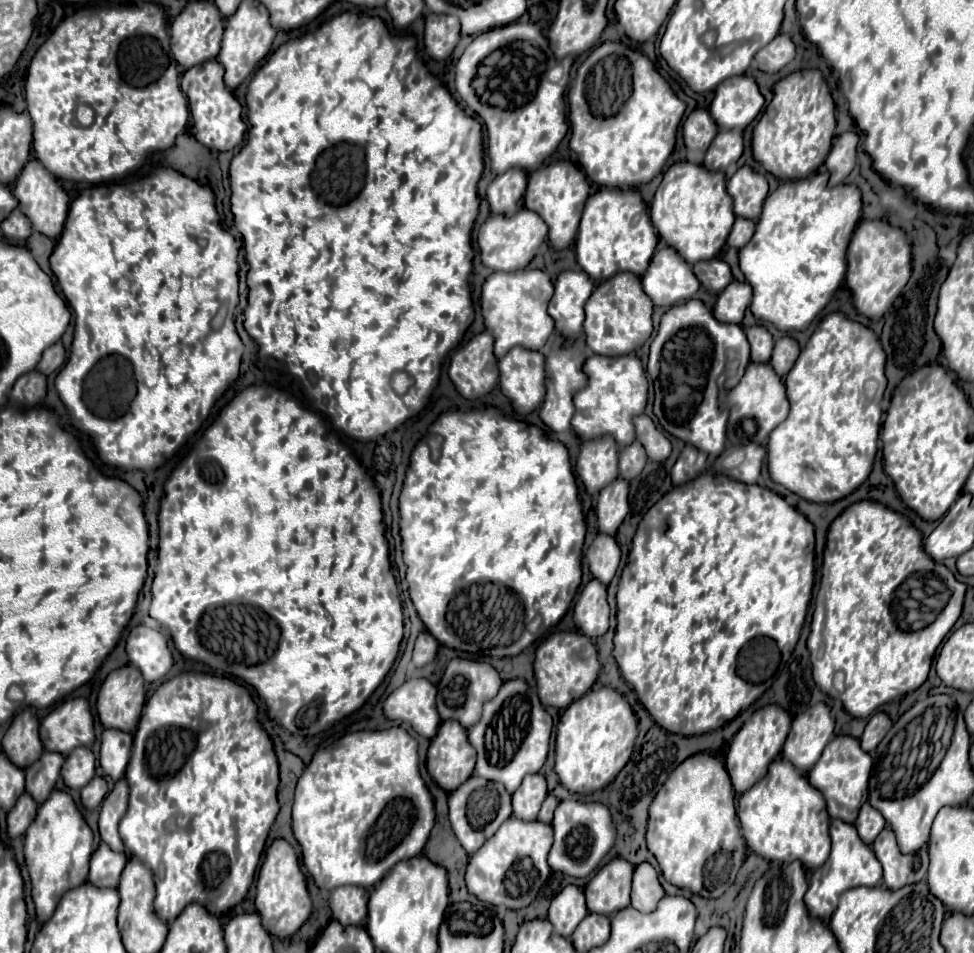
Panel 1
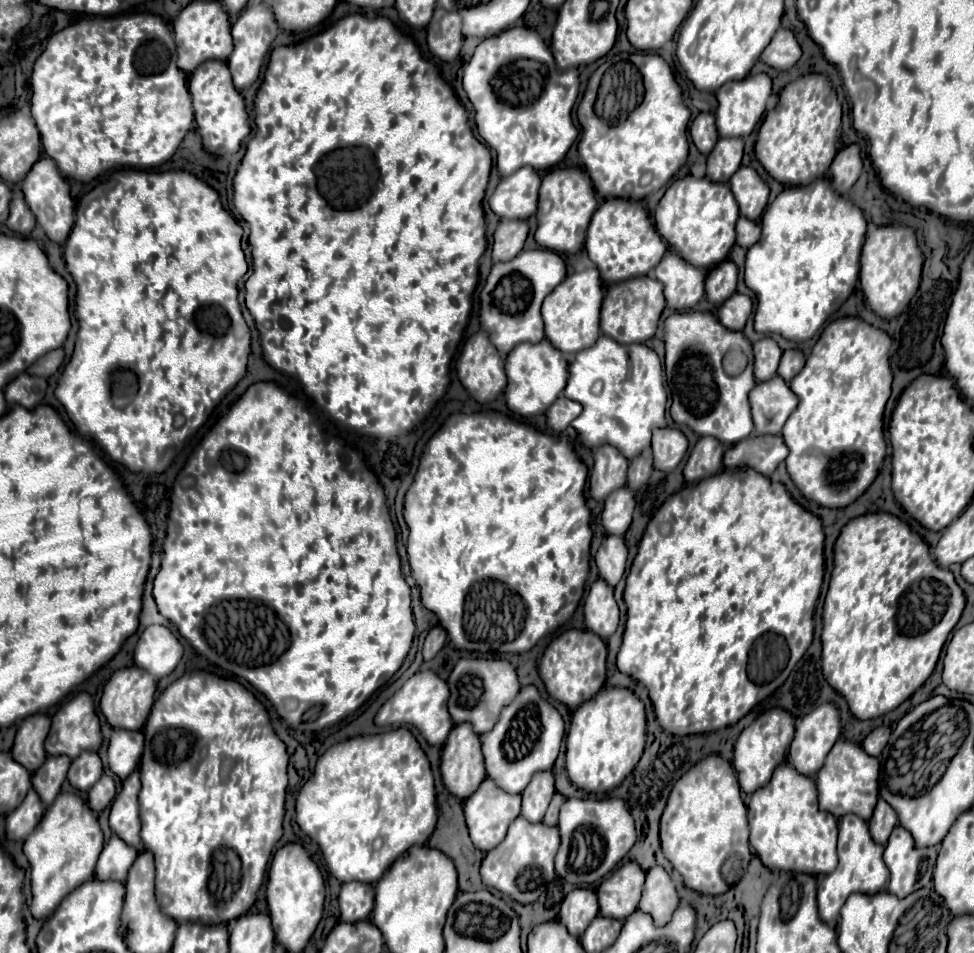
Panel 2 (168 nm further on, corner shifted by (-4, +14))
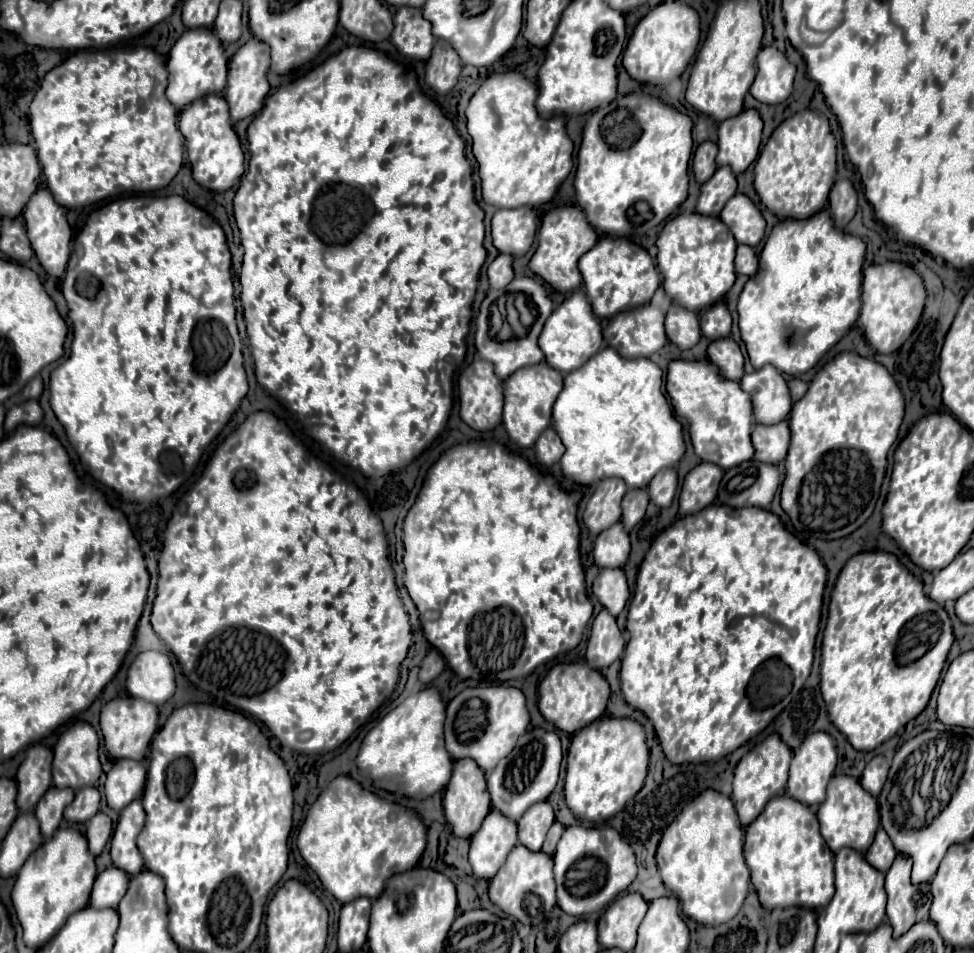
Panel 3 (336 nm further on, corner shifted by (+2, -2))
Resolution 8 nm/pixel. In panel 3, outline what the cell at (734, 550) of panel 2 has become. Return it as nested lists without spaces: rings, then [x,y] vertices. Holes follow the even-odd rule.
[[[712,504],[696,514],[678,518],[652,542],[638,568],[634,596],[628,606],[626,630],[630,632],[630,640],[626,644],[624,658],[622,658],[620,688],[626,702],[632,708],[642,710],[650,718],[656,736],[660,740],[662,752],[672,764],[716,762],[726,754],[734,752],[738,746],[748,742],[758,732],[762,732],[784,710],[784,706],[792,700],[792,696],[802,688],[802,684],[810,676],[824,586],[826,586],[826,566],[822,564],[818,552],[802,544],[794,534],[790,534],[782,526],[780,518],[774,512],[768,512],[764,508],[744,506],[740,510],[734,510],[732,506]]]

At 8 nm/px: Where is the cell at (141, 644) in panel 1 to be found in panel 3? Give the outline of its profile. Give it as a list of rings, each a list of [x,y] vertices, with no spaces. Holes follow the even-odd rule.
[[[140,652],[128,668],[126,688],[132,696],[164,704],[176,690],[172,660],[164,652]]]

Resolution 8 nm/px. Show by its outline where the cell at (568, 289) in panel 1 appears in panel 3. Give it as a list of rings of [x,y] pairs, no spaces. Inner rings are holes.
[[[574,290],[572,294],[568,294],[564,298],[564,302],[560,306],[554,308],[554,312],[550,314],[550,318],[544,324],[538,346],[546,356],[546,364],[550,364],[550,368],[560,370],[560,372],[572,372],[572,370],[580,368],[600,350],[602,326],[600,326],[598,318],[594,316],[590,302],[582,290]]]

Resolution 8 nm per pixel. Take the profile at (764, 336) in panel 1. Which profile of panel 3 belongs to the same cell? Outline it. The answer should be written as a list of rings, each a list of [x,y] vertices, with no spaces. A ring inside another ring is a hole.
[[[766,364],[740,378],[740,386],[750,394],[754,406],[754,420],[760,424],[774,424],[788,418],[792,400],[782,374]]]

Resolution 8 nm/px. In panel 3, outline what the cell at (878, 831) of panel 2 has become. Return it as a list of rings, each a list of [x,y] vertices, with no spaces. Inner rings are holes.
[[[880,826],[878,832],[876,832],[876,838],[872,842],[872,846],[868,848],[868,852],[864,854],[864,858],[874,866],[878,868],[880,872],[886,872],[886,868],[890,868],[890,864],[894,862],[894,856],[898,852],[894,850],[894,846],[890,844],[890,838],[888,834],[884,832],[884,828]]]

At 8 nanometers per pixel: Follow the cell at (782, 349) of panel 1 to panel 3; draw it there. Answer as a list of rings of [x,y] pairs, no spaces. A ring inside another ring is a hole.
[[[794,378],[794,380],[788,380],[788,388],[790,388],[790,398],[792,398],[792,402],[798,402],[798,400],[806,394],[808,384]]]

